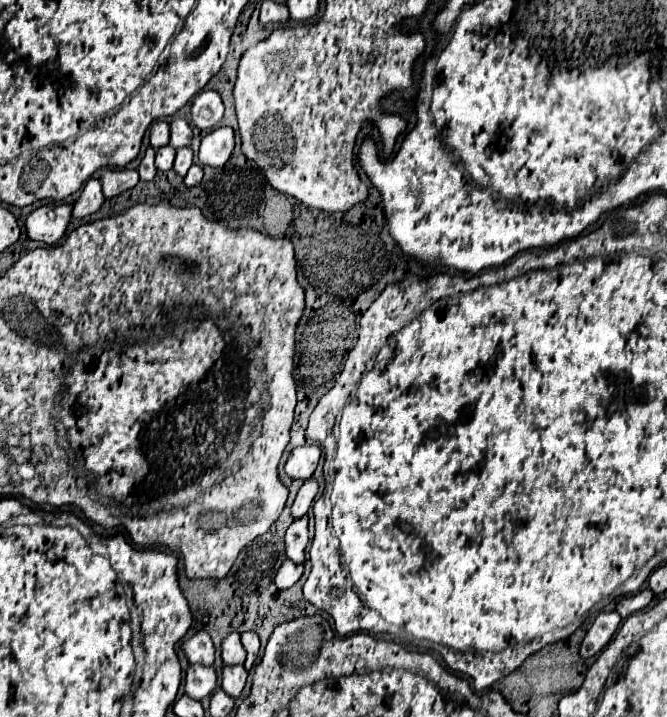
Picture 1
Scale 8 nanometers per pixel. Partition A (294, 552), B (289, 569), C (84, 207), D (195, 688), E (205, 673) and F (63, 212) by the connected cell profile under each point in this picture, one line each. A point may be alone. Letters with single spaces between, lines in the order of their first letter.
A
B
C
D E
F

